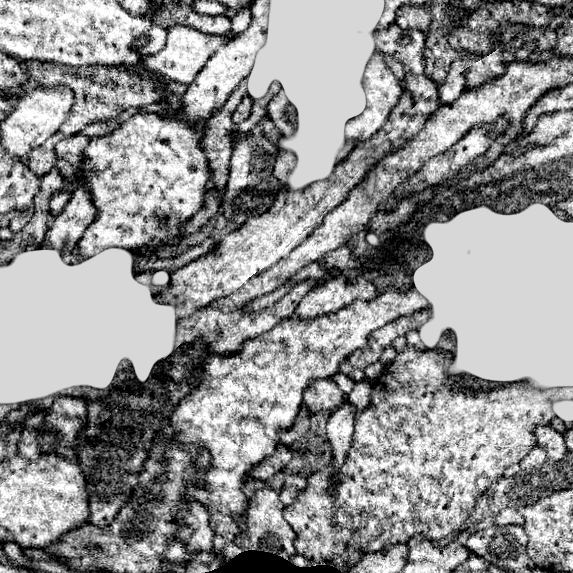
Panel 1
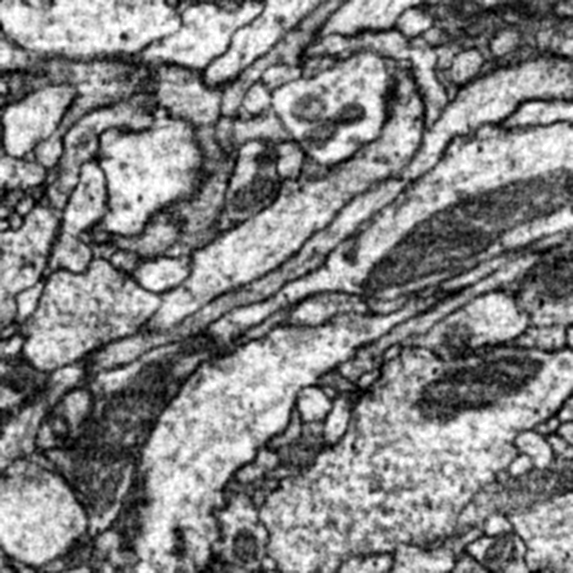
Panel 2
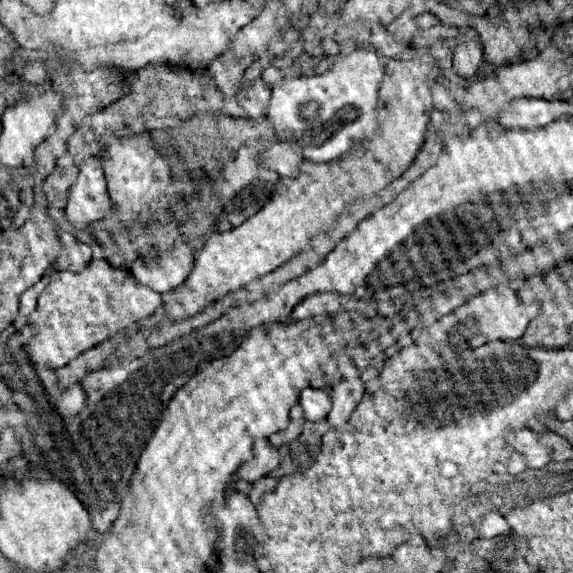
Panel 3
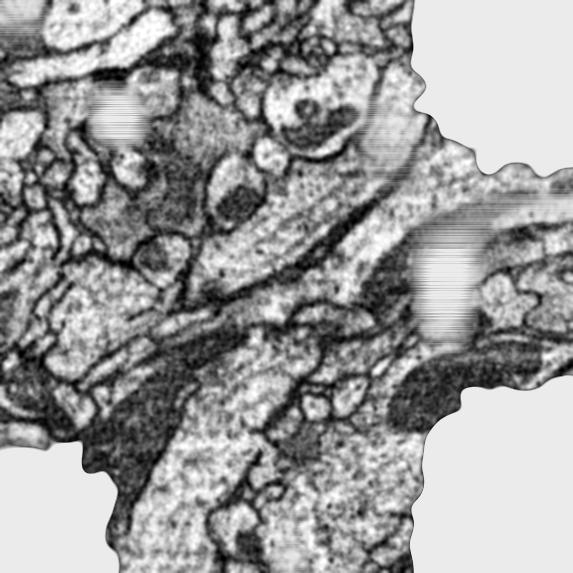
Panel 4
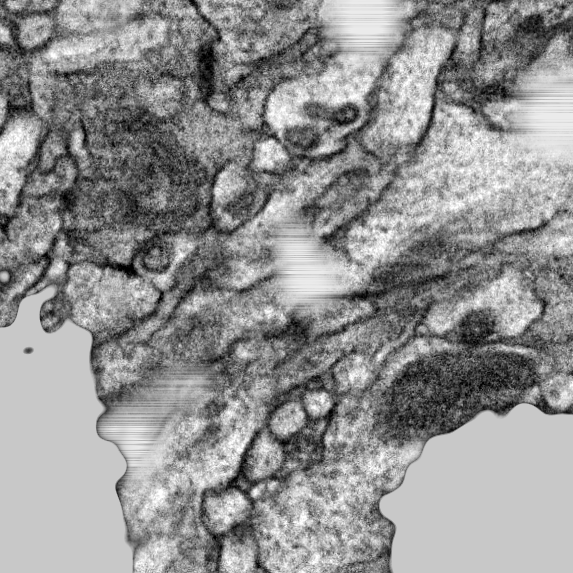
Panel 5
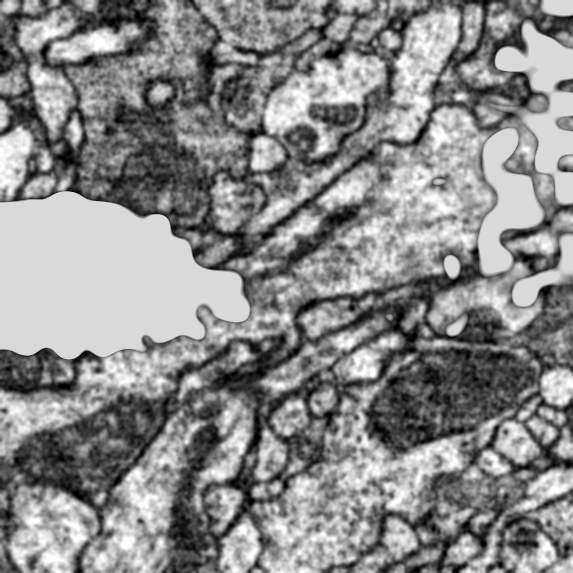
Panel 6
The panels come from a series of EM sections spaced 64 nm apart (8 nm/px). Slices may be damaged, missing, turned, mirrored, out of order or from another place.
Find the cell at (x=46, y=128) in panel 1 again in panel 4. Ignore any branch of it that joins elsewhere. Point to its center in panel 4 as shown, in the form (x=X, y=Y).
(x=20, y=128)

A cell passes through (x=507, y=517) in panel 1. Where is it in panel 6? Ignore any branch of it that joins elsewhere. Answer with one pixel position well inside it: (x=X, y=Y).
(x=479, y=525)

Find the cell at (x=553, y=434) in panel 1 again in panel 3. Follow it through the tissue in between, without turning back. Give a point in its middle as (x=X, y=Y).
(x=524, y=441)

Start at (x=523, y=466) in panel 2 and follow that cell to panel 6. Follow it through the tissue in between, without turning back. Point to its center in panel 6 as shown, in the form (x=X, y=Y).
(x=496, y=465)

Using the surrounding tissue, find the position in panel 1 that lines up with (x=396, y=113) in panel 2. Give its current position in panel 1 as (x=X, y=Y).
(x=391, y=110)

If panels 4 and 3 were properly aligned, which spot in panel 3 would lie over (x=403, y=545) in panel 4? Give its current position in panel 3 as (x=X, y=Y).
(x=407, y=557)

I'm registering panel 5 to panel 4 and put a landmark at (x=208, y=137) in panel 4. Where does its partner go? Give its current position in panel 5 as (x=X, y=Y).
(x=213, y=143)

